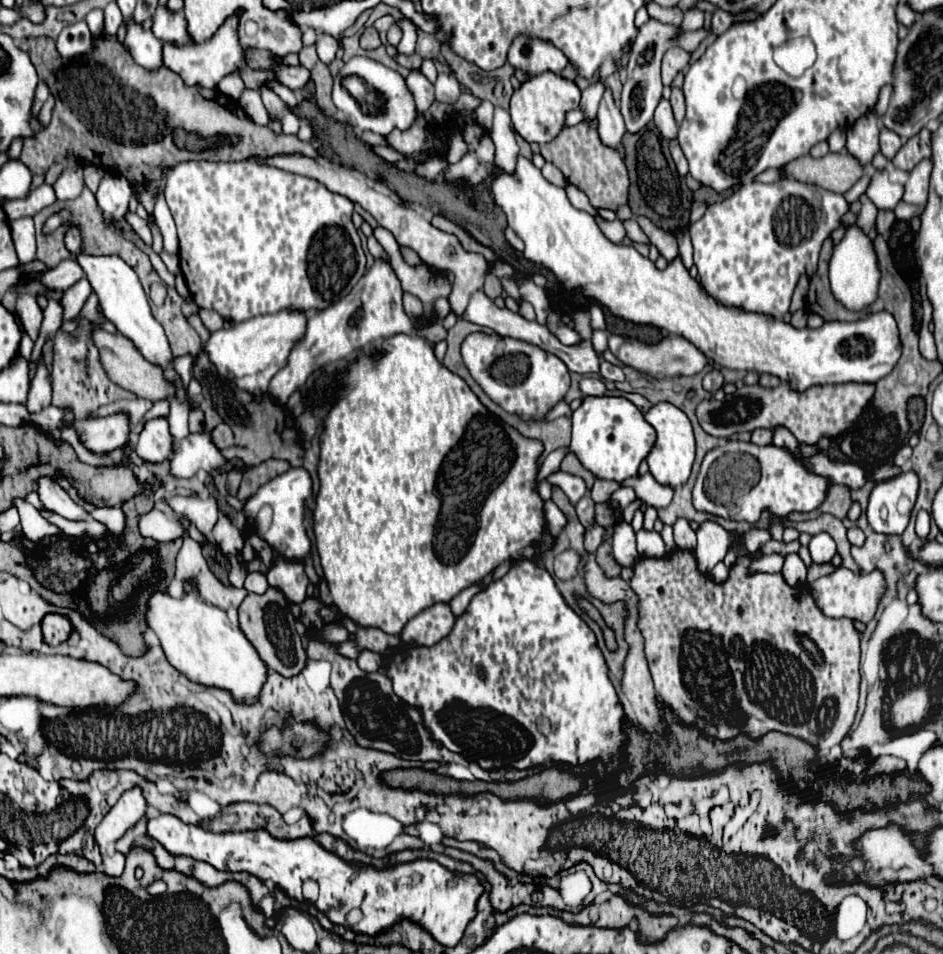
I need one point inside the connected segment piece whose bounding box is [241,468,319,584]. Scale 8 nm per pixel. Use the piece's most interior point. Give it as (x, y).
(287, 494)

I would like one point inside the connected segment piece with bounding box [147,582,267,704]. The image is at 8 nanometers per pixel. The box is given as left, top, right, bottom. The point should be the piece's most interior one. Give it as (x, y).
(197, 638)

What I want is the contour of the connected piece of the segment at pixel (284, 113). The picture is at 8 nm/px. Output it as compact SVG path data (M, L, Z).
M261 86L259 94L261 94L261 100L263 100L263 104L265 104L265 108L267 108L267 112L271 116L285 118L283 122L289 120L289 128L283 128L283 134L297 134L297 130L299 130L299 118L285 106L285 102L273 90L269 90L267 86Z

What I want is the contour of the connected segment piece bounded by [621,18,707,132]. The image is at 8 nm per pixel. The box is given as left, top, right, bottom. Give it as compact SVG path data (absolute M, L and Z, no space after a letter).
M649 18L637 32L633 48L631 48L631 56L629 56L629 66L627 66L627 82L623 86L623 94L621 94L621 114L625 118L625 128L629 132L639 132L641 128L645 128L649 124L649 120L653 118L653 110L657 106L657 102L661 100L661 58L663 54L673 48L679 46L683 50L693 52L699 42L707 36L707 30L701 32L685 32L679 26L671 26L671 24L663 24L655 18Z

